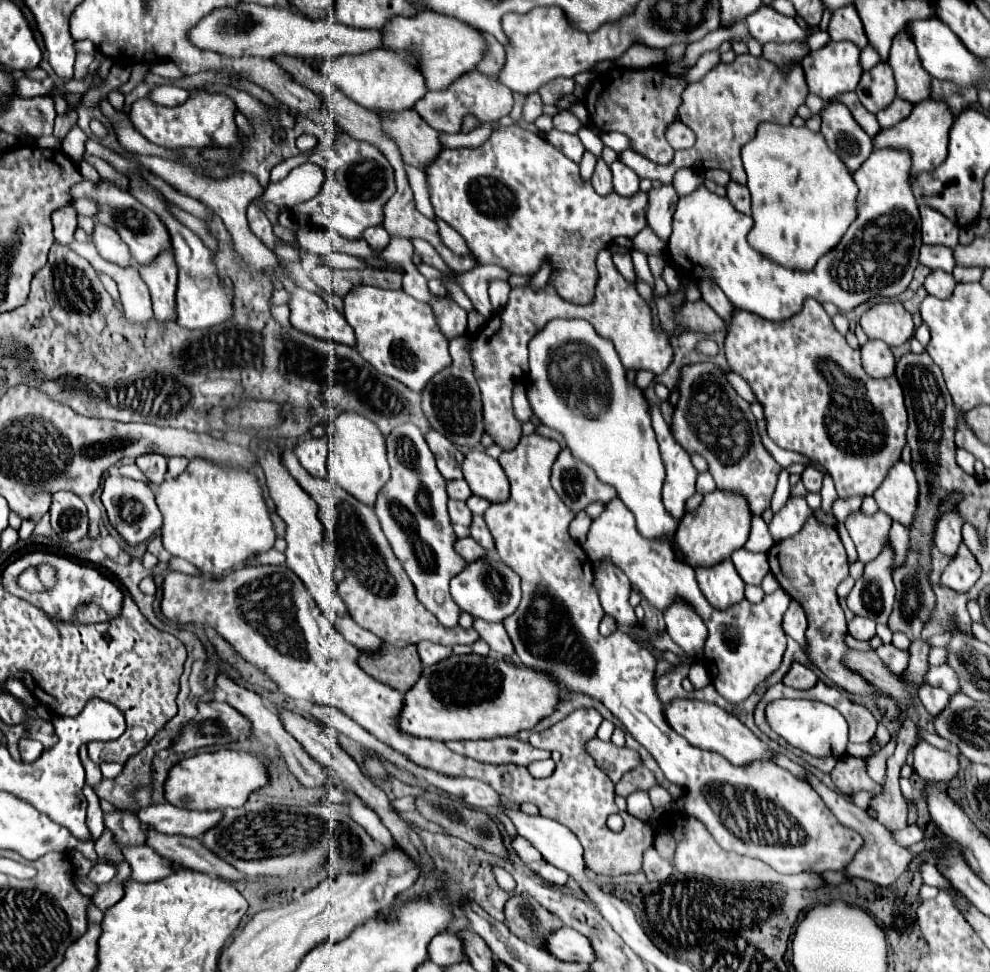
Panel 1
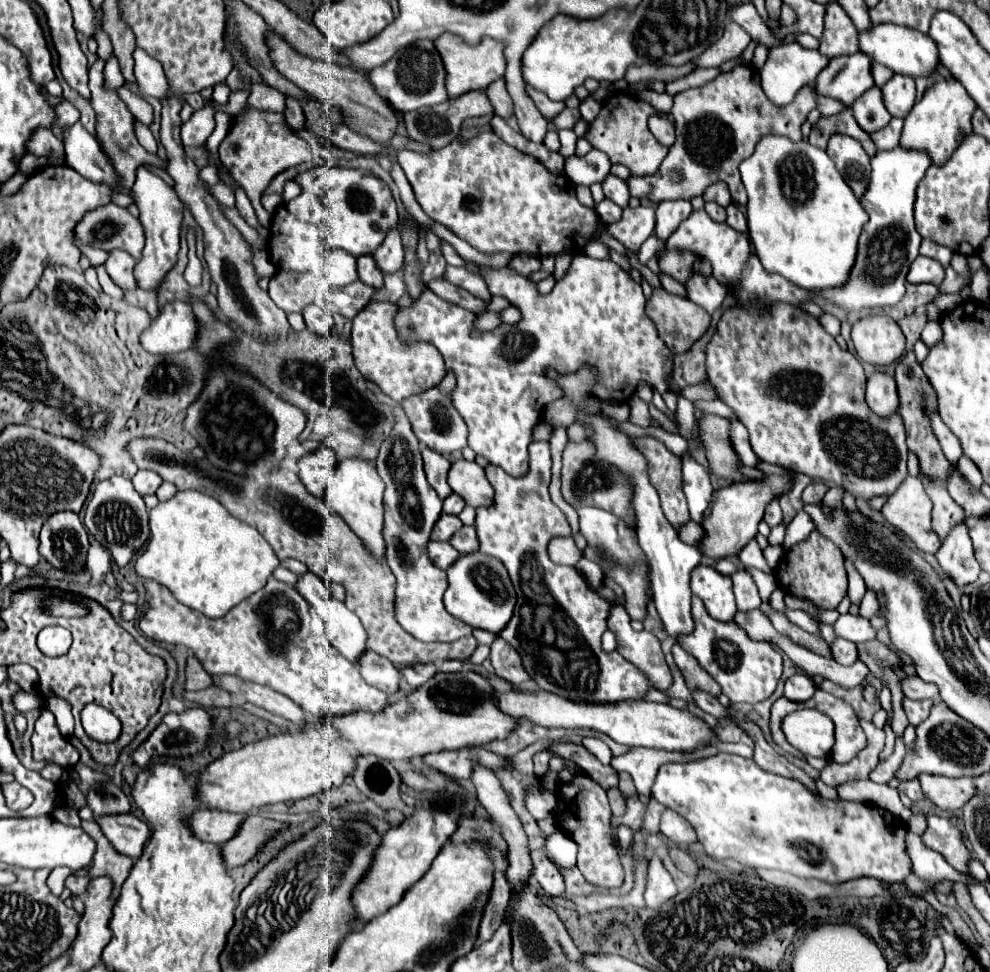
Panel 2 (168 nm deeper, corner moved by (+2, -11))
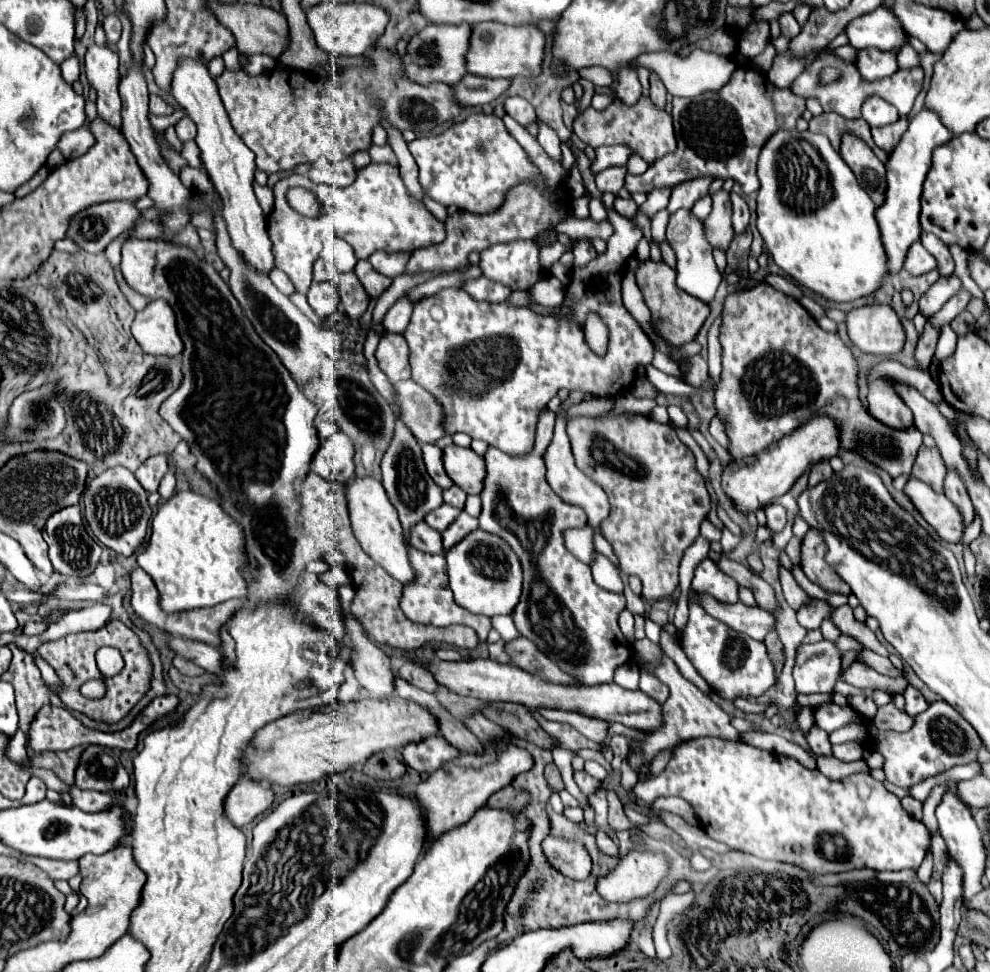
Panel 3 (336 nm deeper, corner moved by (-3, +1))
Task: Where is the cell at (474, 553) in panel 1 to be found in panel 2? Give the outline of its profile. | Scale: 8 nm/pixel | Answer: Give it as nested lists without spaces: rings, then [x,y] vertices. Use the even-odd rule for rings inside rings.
[[[431,540],[427,544],[427,550],[429,550],[429,556],[435,562],[435,566],[439,566],[443,570],[447,570],[461,556],[449,542],[435,542],[435,540]]]

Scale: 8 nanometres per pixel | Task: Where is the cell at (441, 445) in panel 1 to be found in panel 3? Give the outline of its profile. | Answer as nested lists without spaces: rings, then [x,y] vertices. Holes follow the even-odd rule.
[[[424,444],[422,446],[422,458],[424,458],[424,464],[426,464],[426,470],[428,470],[430,478],[442,490],[444,488],[450,488],[452,486],[452,480],[444,472],[444,466],[442,466],[442,450],[438,446],[434,446],[434,444]]]

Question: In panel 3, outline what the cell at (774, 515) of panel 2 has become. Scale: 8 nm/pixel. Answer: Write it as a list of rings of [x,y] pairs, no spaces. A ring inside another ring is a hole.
[[[772,504],[768,506],[766,510],[766,526],[772,530],[772,532],[780,532],[784,526],[786,526],[786,510],[778,504]]]

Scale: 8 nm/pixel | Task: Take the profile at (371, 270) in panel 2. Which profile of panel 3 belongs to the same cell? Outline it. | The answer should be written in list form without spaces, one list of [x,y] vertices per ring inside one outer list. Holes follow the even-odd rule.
[[[360,260],[360,262],[356,264],[354,272],[356,272],[358,280],[362,282],[362,286],[364,286],[366,294],[368,294],[370,298],[378,298],[378,296],[380,296],[386,288],[390,288],[390,284],[392,284],[392,278],[380,276],[380,274],[368,264],[368,260]]]

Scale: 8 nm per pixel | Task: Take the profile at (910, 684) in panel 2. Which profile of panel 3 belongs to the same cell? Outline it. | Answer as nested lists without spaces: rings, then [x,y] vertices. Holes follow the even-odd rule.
[[[858,650],[856,660],[858,660],[858,662],[864,662],[866,666],[870,666],[872,670],[876,670],[876,672],[880,672],[880,674],[888,674],[888,676],[900,676],[900,674],[902,674],[900,670],[896,670],[896,668],[890,664],[888,658],[878,656],[878,654],[874,654],[872,650]]]

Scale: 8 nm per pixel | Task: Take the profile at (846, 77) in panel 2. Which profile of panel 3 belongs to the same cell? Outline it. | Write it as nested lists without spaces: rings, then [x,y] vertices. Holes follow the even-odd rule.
[[[872,48],[858,52],[858,60],[856,60],[858,72],[862,74],[864,80],[878,80],[878,78],[892,76],[898,70],[898,60],[896,60],[898,52],[900,48],[892,52],[880,52]]]

